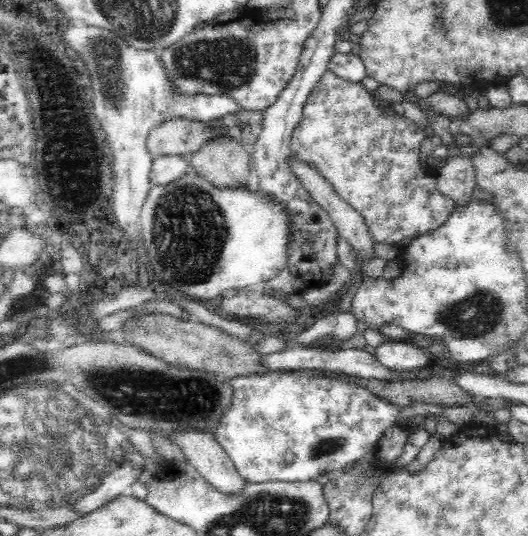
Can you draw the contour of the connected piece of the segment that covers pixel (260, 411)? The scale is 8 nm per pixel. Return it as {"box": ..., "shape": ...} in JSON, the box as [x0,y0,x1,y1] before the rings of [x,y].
{"box":[212,370,400,484],"shape":[[[292,370],[270,372],[268,375],[249,375],[242,377],[234,377],[228,380],[233,389],[233,400],[228,407],[225,408],[218,419],[216,427],[212,427],[212,436],[220,443],[224,452],[228,455],[236,467],[237,473],[248,484],[261,484],[272,482],[312,482],[319,475],[331,475],[334,471],[340,471],[347,464],[352,464],[360,460],[366,453],[370,453],[376,449],[376,444],[382,433],[390,426],[397,423],[400,413],[400,407],[396,407],[394,403],[388,403],[386,399],[380,399],[368,388],[364,387],[360,376],[346,376],[346,374],[330,374],[330,375],[312,375],[310,370]]]}

